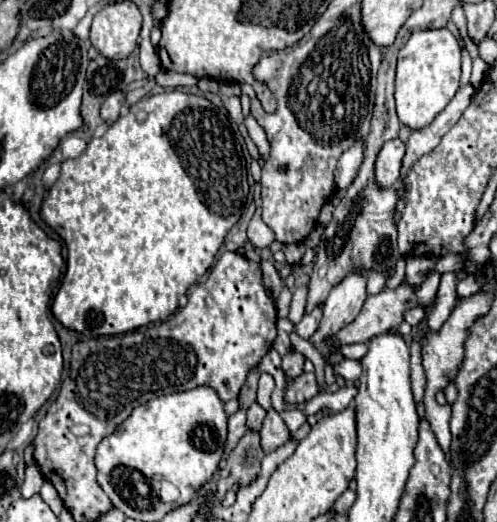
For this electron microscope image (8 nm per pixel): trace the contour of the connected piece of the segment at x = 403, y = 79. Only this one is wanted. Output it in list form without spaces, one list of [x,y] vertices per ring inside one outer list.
[[[447,28],[421,30],[411,34],[411,38],[399,50],[395,74],[395,104],[399,122],[409,126],[411,130],[421,130],[429,126],[459,90],[459,76],[461,50]]]

